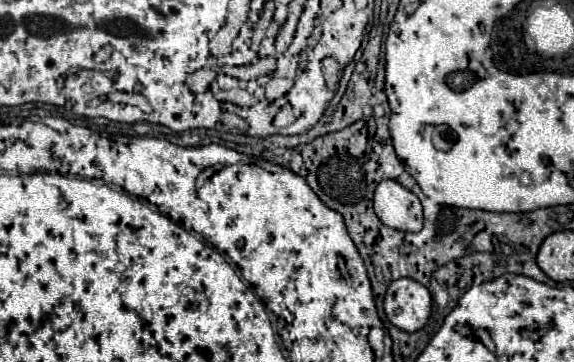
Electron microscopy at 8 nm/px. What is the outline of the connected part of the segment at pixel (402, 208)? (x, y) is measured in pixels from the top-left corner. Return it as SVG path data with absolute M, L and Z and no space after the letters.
M383 180L375 190L375 214L395 230L419 232L423 228L423 206L419 198L395 180Z

